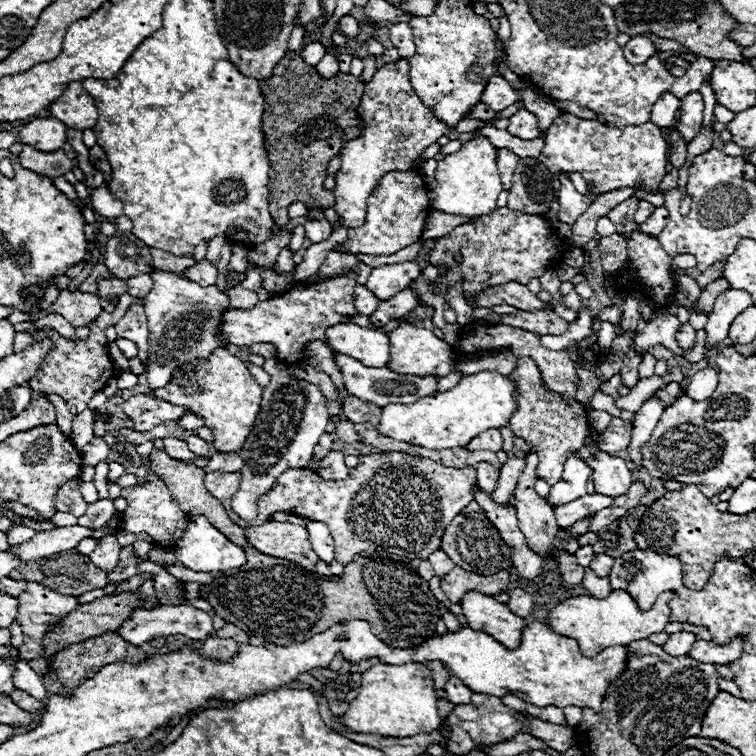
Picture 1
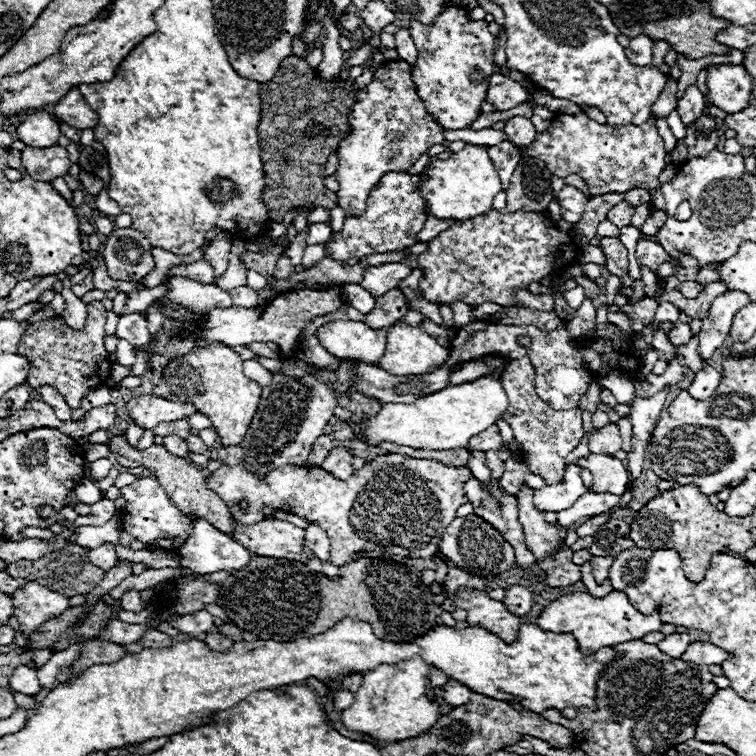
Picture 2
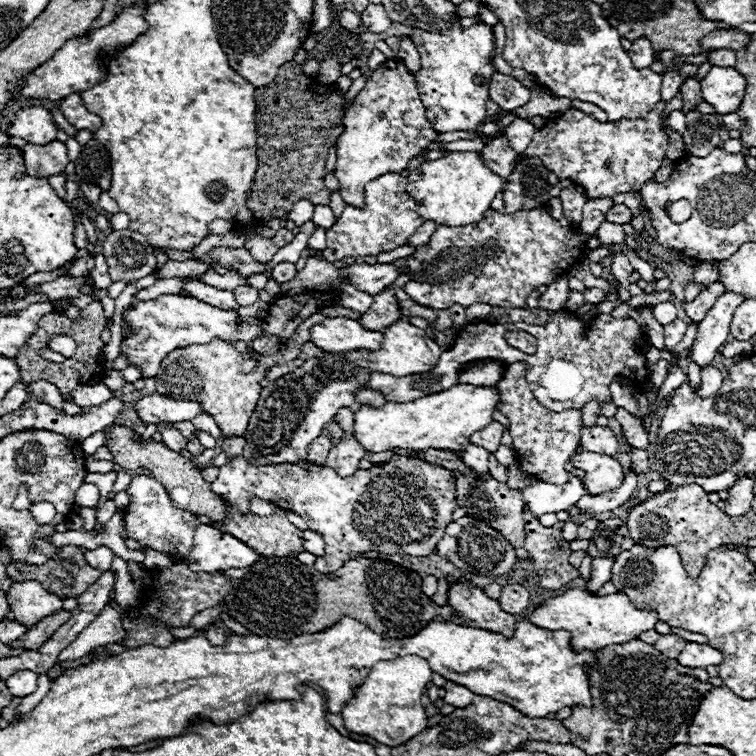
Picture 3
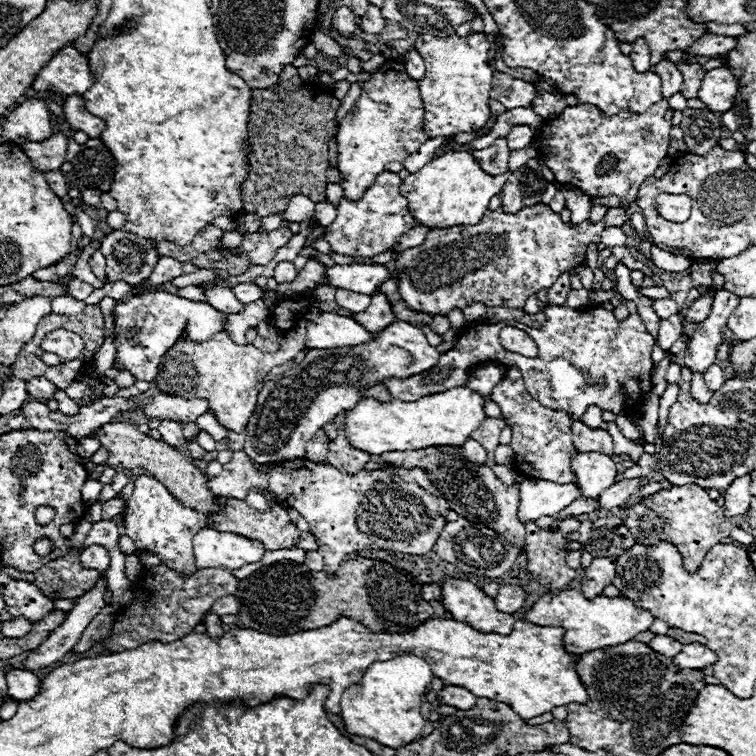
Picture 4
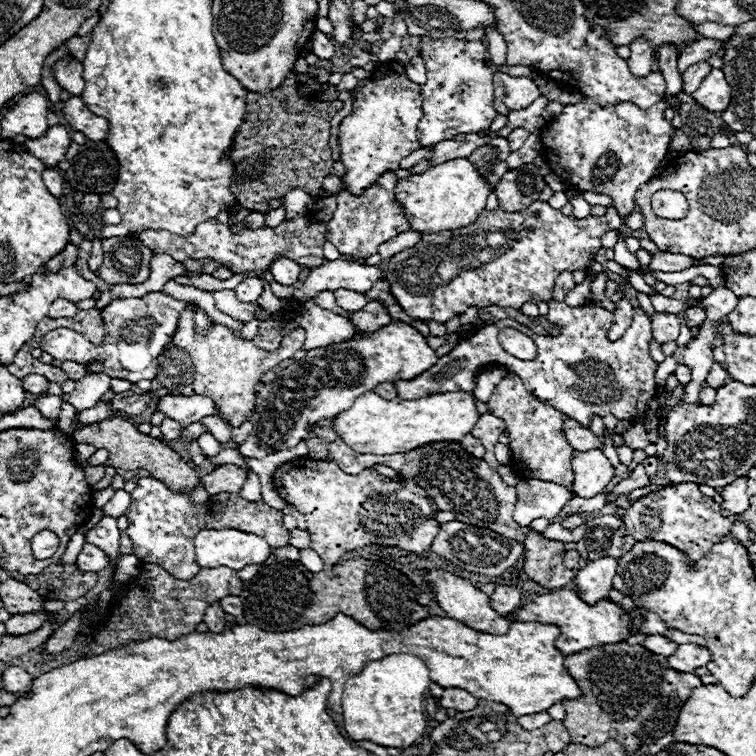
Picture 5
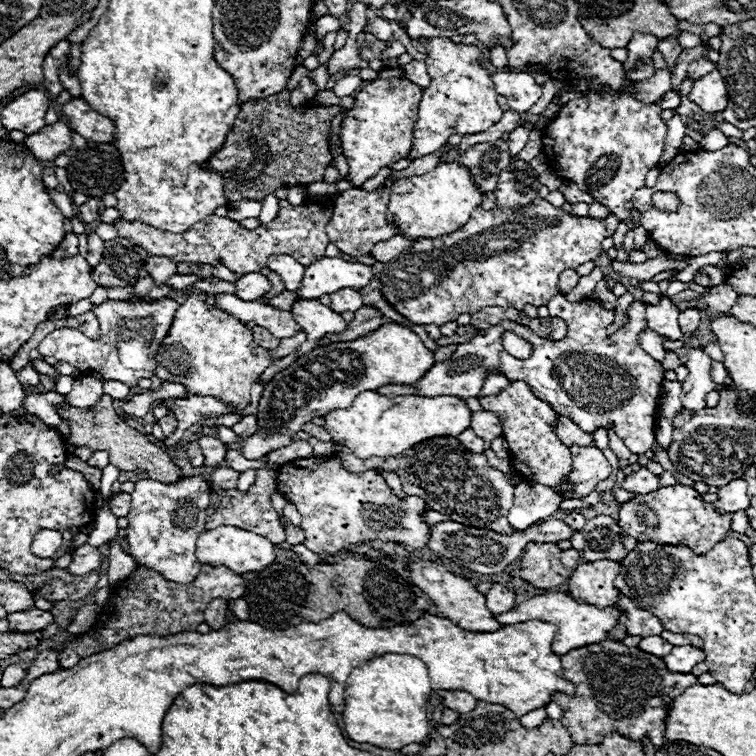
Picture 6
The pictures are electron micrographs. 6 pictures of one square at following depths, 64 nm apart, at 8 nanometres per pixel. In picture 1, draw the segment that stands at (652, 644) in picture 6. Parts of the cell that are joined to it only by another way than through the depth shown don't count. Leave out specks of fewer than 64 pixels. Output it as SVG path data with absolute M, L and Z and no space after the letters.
M676 632L670 636L670 640L662 646L672 656L686 656L692 650L692 644L696 642L696 634L692 632Z

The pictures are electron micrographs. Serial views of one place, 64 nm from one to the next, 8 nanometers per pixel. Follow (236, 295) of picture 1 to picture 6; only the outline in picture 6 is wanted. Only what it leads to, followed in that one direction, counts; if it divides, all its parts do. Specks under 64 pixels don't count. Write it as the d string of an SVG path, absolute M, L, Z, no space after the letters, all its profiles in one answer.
M252 272L252 274L244 274L240 276L236 282L236 296L244 302L252 302L258 300L262 294L266 294L270 290L270 282L266 276L262 276L260 272Z

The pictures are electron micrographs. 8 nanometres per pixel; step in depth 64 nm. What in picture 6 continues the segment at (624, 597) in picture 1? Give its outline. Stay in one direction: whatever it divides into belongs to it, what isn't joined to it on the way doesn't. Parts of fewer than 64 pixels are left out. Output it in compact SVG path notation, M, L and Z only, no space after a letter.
M546 592L542 596L534 596L528 602L522 602L514 610L510 610L508 614L500 614L496 618L502 624L516 624L516 622L528 622L528 620L542 620L542 622L556 624L558 632L556 632L556 638L552 642L552 650L562 656L562 654L568 654L568 650L576 650L582 646L590 646L590 644L598 644L598 642L608 640L608 632L618 624L620 610L612 608L612 606L602 608L602 610L594 608L590 604L574 600L570 592Z

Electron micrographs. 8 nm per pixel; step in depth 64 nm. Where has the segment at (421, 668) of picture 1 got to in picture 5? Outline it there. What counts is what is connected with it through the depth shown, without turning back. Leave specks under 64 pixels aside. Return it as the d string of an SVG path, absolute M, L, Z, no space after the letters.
M392 654L382 660L374 660L358 676L346 682L342 694L344 728L354 740L370 740L386 748L412 746L426 728L426 714L422 698L430 686L428 666L412 654Z

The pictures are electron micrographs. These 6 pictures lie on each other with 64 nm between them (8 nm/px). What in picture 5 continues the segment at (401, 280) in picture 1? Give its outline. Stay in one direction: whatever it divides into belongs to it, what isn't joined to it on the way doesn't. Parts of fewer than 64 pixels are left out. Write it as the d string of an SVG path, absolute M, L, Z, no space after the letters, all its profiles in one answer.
M328 260L322 266L314 268L308 280L294 292L296 300L310 300L320 290L354 290L354 292L368 292L376 280L382 280L382 270L378 266L366 266L356 262L344 260Z

